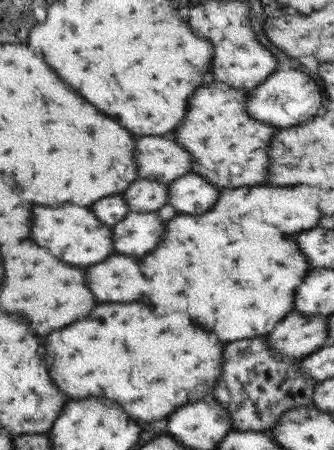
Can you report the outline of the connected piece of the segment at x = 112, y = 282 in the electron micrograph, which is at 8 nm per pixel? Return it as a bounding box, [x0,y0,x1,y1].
[87,253,143,302]

